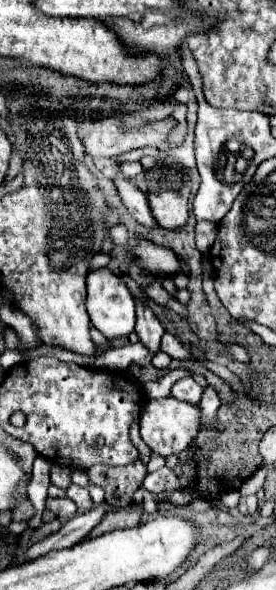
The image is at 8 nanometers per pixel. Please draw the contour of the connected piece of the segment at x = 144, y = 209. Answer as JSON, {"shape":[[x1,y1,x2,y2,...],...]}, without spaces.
{"shape":[[117,174,113,178,113,184,123,200,123,204,127,206,127,210,131,212,131,216,143,224,143,226,157,226,155,218,151,218,151,210,149,210,149,204,147,204,147,196,133,184,131,178,123,176,123,174]]}

